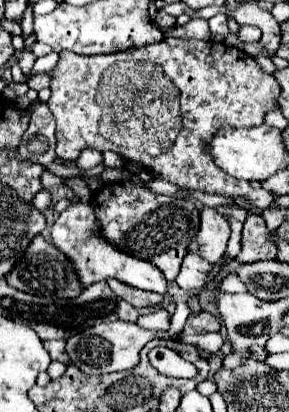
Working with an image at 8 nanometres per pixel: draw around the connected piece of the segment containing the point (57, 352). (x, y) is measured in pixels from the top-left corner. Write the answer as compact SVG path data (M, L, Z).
M49 341L49 345L45 345L45 349L49 351L53 361L61 361L65 365L71 365L71 359L65 353L65 341Z

